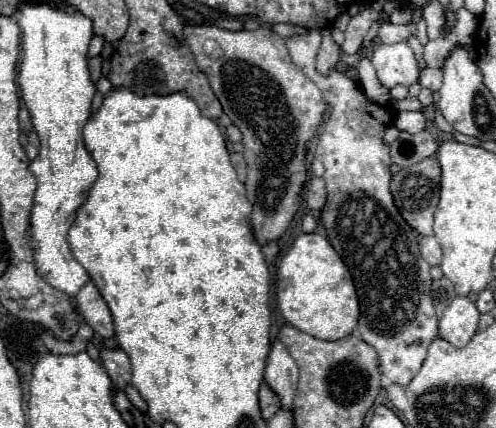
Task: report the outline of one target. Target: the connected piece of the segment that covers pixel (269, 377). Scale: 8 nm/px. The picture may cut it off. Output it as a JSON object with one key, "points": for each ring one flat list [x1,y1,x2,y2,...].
{"points":[[273,340,273,350,267,358,267,368,265,368,265,382,279,392,279,398,283,400,283,408,291,408,293,394,297,390,297,378,299,378,299,368,297,362,291,358,287,348,281,344,281,340]]}

